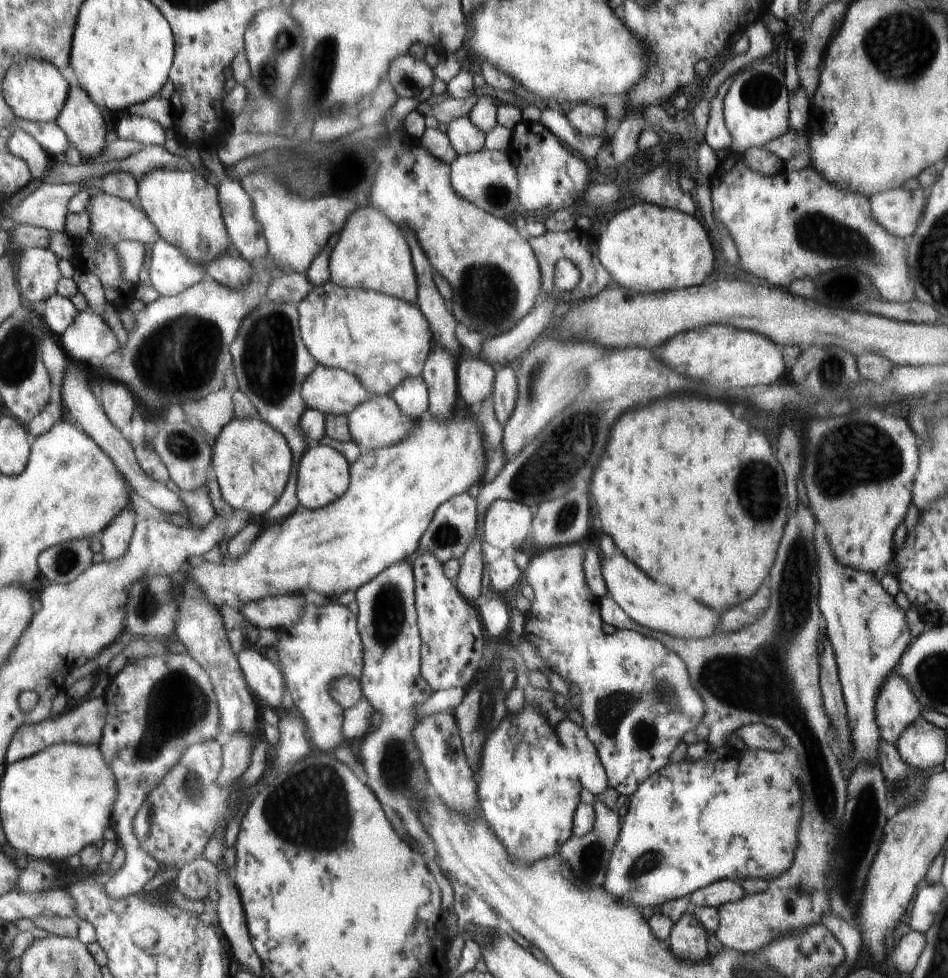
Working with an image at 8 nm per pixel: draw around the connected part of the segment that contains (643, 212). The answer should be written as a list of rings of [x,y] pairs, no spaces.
[[[644,201],[618,212],[597,236],[596,252],[614,285],[635,293],[696,287],[714,270],[714,250],[706,228],[687,213]]]

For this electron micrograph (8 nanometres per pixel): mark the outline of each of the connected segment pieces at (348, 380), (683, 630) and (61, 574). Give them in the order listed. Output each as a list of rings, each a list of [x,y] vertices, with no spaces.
[[[321,365],[304,380],[302,396],[307,408],[318,410],[324,416],[347,416],[368,400],[367,388],[358,377]]]
[[[620,551],[612,558],[602,556],[600,566],[607,596],[612,598],[628,618],[638,625],[679,638],[709,638],[718,631],[719,612],[714,608],[710,610],[706,604],[700,604],[700,601],[688,596],[684,591],[677,592],[668,585],[651,580]]]
[[[87,537],[50,548],[39,559],[39,566],[51,583],[68,585],[94,565],[94,556],[92,540]]]

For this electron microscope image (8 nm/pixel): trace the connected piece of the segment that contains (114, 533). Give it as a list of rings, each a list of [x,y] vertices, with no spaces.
[[[131,506],[123,512],[110,528],[103,532],[102,553],[104,561],[114,562],[128,554],[138,525],[138,512]]]

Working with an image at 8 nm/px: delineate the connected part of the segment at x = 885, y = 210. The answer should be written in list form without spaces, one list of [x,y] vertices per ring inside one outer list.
[[[899,187],[869,197],[872,217],[892,236],[910,236],[922,216],[926,196],[922,190]]]

